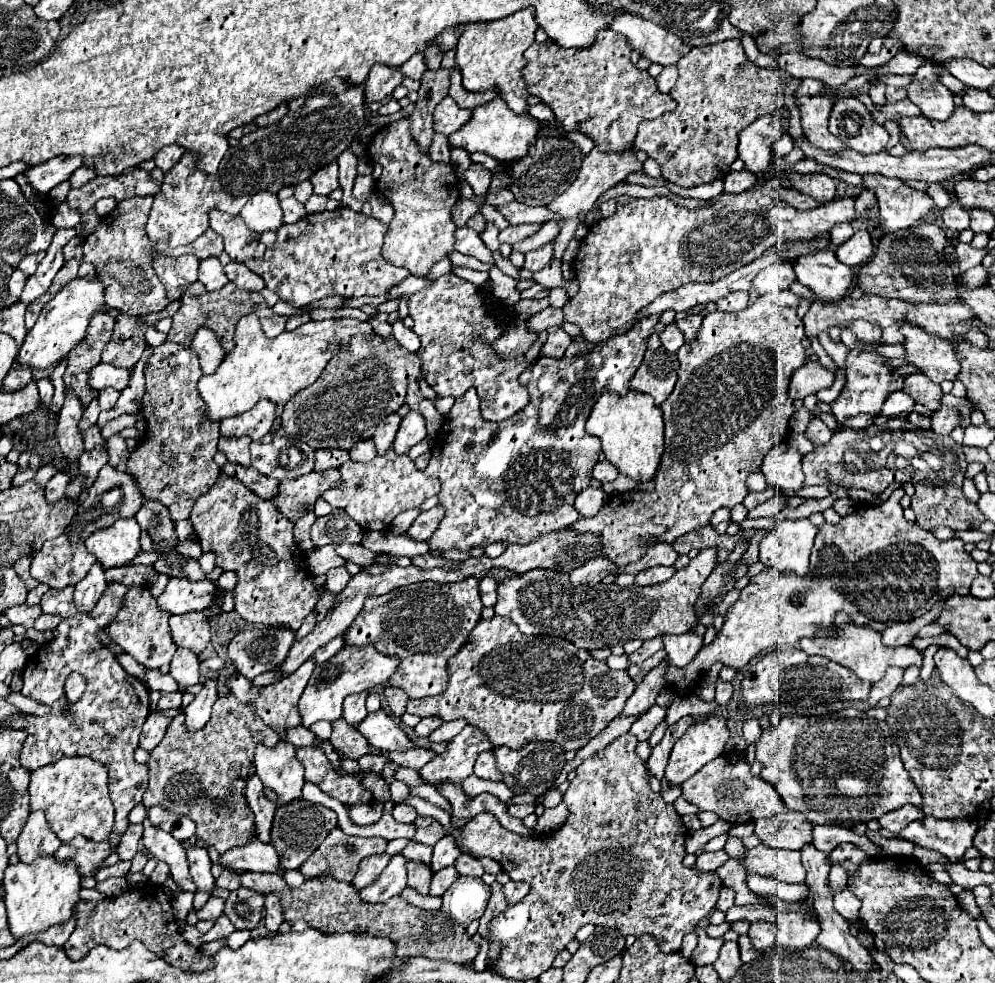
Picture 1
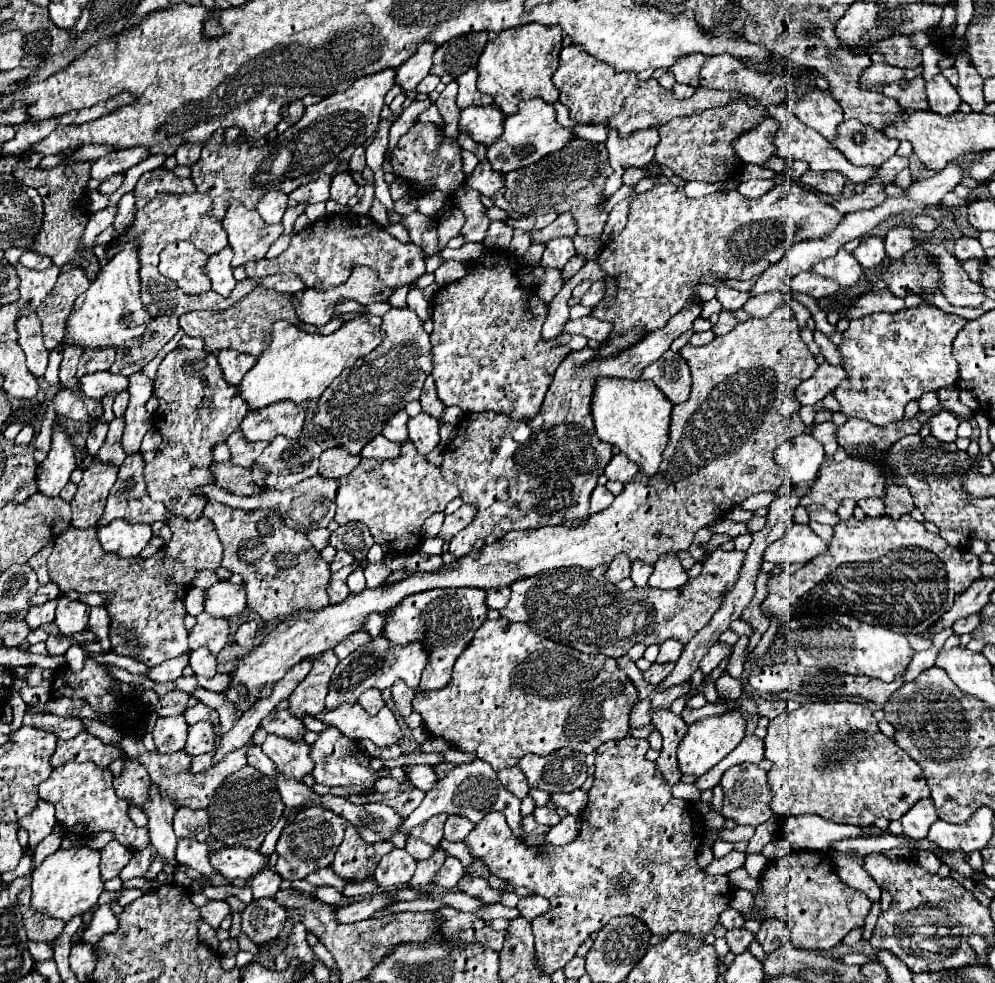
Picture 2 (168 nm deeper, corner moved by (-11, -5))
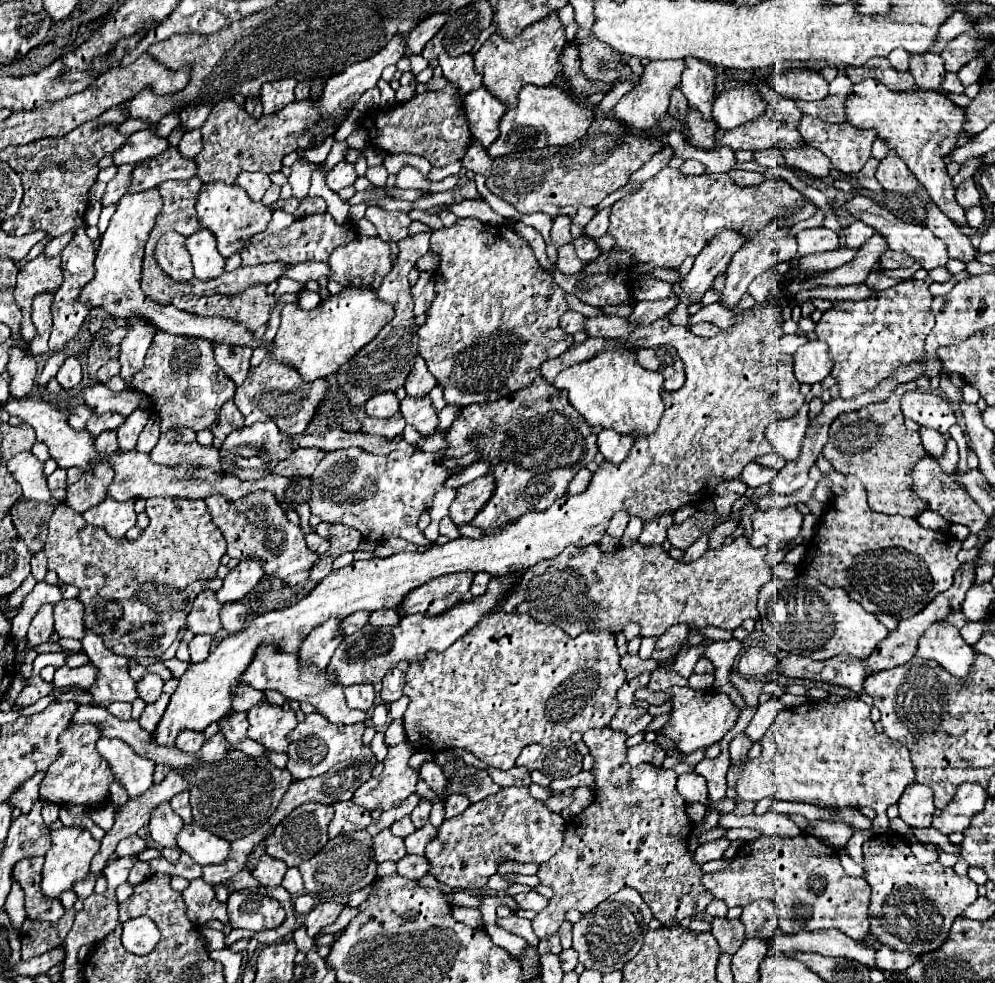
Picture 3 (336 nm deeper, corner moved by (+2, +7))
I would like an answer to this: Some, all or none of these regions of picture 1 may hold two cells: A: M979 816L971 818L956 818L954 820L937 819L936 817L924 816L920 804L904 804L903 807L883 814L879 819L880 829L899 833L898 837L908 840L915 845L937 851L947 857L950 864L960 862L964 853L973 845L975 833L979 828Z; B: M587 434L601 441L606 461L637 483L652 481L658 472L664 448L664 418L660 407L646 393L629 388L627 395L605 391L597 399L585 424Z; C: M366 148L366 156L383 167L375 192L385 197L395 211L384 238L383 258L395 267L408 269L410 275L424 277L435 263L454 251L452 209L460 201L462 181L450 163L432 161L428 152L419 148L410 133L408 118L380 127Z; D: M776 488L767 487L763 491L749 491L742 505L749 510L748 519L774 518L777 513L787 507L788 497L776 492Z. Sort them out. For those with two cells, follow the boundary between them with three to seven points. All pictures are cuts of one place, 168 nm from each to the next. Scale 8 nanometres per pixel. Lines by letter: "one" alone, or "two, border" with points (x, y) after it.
A: two, border (925, 818), (911, 821), (898, 832)
B: one
C: one
D: two, border (776, 492), (762, 503), (749, 511)

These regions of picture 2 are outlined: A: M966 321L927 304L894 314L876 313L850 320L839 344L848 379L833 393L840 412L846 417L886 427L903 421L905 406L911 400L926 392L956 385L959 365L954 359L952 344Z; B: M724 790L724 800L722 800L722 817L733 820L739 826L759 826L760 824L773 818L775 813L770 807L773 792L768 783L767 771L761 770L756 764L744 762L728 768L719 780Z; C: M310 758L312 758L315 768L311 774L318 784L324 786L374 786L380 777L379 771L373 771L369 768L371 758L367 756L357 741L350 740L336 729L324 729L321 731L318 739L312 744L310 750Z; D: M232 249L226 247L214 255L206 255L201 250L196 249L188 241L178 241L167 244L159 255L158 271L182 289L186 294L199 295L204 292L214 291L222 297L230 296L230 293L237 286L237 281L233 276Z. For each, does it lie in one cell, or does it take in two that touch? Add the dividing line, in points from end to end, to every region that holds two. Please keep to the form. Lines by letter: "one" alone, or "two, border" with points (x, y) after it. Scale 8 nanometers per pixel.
A: one
B: one
C: one
D: two, border (209, 257), (205, 263), (205, 274), (210, 281), (211, 290)

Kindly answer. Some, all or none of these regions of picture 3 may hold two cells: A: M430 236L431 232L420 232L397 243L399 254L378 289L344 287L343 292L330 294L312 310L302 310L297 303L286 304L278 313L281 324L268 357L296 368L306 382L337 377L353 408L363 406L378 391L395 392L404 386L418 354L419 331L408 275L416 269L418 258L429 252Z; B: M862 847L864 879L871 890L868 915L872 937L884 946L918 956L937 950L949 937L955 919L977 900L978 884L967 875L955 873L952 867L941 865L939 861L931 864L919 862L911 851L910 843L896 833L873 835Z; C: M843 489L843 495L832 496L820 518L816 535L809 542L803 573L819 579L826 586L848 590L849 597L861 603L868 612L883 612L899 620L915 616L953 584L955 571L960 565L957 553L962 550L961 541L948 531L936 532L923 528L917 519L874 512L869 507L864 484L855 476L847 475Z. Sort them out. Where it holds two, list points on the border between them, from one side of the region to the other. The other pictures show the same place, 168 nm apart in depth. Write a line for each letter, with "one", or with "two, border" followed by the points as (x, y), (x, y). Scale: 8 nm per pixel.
A: two, border (378, 289), (377, 294), (395, 306), (395, 313), (371, 341), (338, 368), (335, 375)
B: one
C: one

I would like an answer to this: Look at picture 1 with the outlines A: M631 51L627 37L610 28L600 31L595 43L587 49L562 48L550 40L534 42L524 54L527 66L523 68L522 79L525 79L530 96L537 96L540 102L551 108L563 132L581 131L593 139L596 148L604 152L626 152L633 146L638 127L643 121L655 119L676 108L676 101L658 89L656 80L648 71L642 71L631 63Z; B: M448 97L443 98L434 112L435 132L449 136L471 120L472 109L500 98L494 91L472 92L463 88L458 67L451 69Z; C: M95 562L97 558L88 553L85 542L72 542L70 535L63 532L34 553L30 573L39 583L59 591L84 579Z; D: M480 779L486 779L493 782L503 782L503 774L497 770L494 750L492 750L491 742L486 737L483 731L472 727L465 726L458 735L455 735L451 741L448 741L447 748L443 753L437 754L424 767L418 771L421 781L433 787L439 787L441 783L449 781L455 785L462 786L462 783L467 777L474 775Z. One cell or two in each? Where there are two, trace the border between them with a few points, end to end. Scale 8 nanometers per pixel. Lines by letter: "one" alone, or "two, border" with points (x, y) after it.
A: one
B: two, border (448, 96), (462, 108), (469, 108), (471, 110)
C: one
D: two, border (491, 749), (484, 750), (476, 758), (473, 763), (474, 773)

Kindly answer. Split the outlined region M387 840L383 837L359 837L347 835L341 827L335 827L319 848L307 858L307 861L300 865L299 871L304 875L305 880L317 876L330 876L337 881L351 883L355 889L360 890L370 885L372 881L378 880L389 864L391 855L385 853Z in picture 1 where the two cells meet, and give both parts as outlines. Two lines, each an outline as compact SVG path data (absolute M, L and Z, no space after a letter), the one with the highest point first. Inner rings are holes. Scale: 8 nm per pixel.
M337 826L327 834L325 841L307 858L307 861L300 865L299 871L304 875L305 880L317 876L330 876L337 881L351 883L357 873L361 860L370 855L385 853L385 847L387 847L387 840L383 839L383 837L347 835L347 833L342 831L341 827Z
M378 853L364 857L351 884L355 886L355 889L360 890L370 885L372 881L378 880L379 875L383 873L385 867L389 864L391 857L387 853Z

